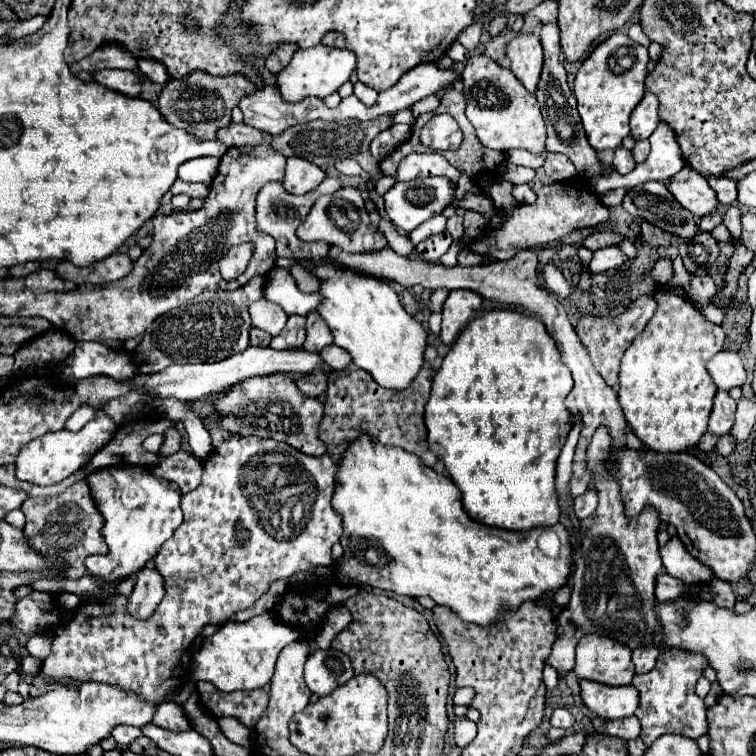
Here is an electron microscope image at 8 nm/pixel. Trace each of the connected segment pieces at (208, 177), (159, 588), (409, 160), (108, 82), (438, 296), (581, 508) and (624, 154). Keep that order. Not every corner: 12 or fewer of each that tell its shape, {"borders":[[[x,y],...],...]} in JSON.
{"borders":[[[197,157],[179,167],[187,183],[211,183],[219,159]],[[155,567],[137,573],[129,595],[133,617],[151,617],[165,597],[165,581]],[[413,153],[397,167],[397,181],[459,171],[439,153]],[[101,69],[93,73],[103,87],[137,97],[141,81],[135,71]],[[447,289],[433,291],[427,309],[431,313],[441,313]],[[595,487],[575,497],[575,515],[589,517],[597,509]],[[625,147],[615,149],[613,169],[629,173],[635,167],[633,153]]]}

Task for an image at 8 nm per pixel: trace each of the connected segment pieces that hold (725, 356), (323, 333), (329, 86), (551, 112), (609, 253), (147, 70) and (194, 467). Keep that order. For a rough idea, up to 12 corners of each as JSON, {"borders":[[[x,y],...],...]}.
{"borders":[[[735,351],[717,353],[707,363],[715,385],[729,391],[747,379]],[[307,313],[307,339],[303,347],[325,347],[333,335],[321,315]],[[297,49],[277,75],[285,101],[327,97],[357,67],[349,49]],[[543,23],[545,51],[535,97],[547,151],[567,155],[577,175],[605,173],[581,129],[561,63],[557,23]],[[617,245],[593,253],[591,273],[617,269],[629,259]],[[139,59],[139,71],[155,83],[169,81],[165,65]],[[183,449],[151,467],[181,493],[201,483],[203,465]]]}

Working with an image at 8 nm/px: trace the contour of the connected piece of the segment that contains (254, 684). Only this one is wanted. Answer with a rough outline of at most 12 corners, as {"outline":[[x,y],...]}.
{"outline":[[273,613],[227,621],[193,659],[219,691],[265,687],[299,637]]}

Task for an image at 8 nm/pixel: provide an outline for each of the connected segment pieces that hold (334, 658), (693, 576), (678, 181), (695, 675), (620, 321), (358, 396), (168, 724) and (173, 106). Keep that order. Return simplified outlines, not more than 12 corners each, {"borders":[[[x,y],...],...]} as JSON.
{"borders":[[[317,649],[305,663],[305,683],[323,697],[353,677],[337,649]],[[679,537],[661,547],[663,567],[683,583],[709,581],[707,565],[689,557]],[[685,165],[667,189],[697,217],[717,207],[707,179]],[[673,647],[633,677],[647,747],[707,733],[703,653]],[[645,295],[617,319],[581,317],[595,369],[617,385],[621,357],[655,313]],[[353,363],[331,373],[319,437],[339,461],[369,435],[437,457],[425,443],[423,407],[433,369],[403,391]],[[173,701],[155,707],[153,725],[185,731],[189,719]],[[193,71],[169,81],[159,111],[173,127],[217,139],[257,87],[243,75]]]}

